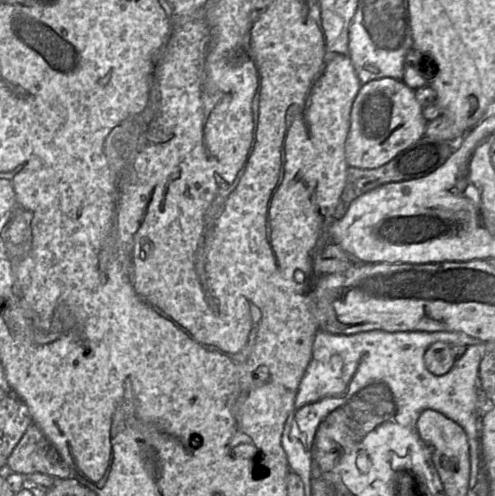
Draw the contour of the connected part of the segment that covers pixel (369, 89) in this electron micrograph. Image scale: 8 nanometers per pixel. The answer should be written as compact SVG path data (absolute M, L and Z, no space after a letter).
M380 78L363 84L352 105L350 114L350 129L345 143L345 157L349 167L360 169L378 168L411 144L424 136L428 121L423 116L423 107L415 97L415 91L402 80Z

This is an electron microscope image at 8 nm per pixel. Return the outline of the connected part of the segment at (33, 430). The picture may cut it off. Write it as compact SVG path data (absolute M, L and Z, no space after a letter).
M32 423L13 449L6 463L6 471L23 476L42 473L55 479L71 477L71 470L55 446Z

